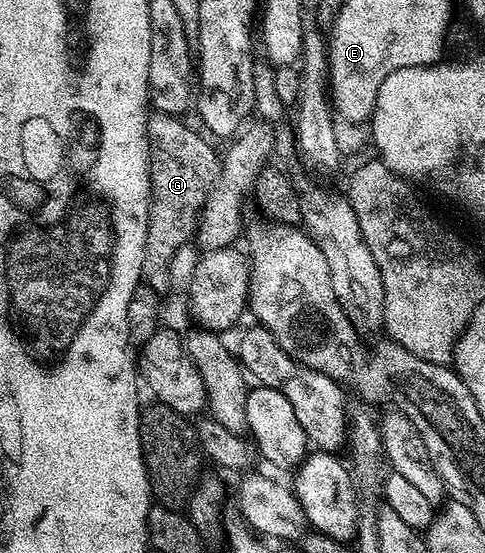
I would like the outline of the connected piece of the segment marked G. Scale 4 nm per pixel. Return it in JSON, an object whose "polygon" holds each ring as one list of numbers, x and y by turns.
{"polygon":[[154,111,146,120,146,136,150,142,150,224,146,238,146,256,142,266,144,283,159,293,169,292,169,265,176,251,191,242,198,230,206,199,209,197,214,182,217,181,220,168,219,152,214,152,211,140,205,134,197,135,188,124,177,115,165,115]]}

